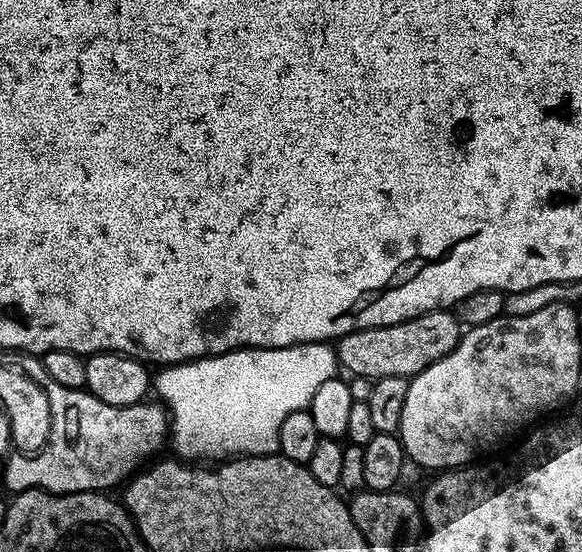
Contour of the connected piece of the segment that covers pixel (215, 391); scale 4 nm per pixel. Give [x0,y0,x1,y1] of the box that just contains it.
[160,344,345,467]

